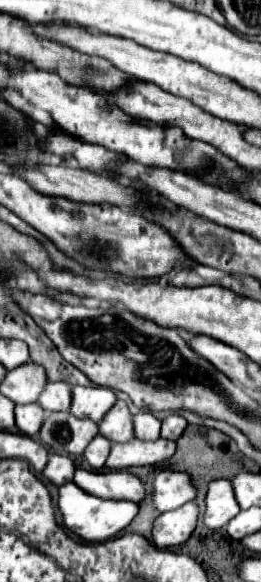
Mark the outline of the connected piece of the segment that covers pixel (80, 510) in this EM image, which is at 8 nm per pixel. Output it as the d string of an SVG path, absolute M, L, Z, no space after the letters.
M64 483L60 487L58 507L62 511L64 525L72 533L80 535L86 541L106 541L110 537L116 537L122 529L126 529L132 523L132 519L138 513L136 503L130 503L130 501L104 501L104 499L98 499L94 495L84 493L80 487L76 487L76 483Z

